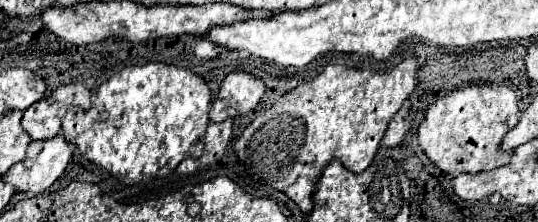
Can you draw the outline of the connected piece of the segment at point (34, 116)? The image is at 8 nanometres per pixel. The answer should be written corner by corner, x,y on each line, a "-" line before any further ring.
69,83
53,89
45,99
33,103
23,111
23,129
31,139
51,139
59,133
61,119
69,105
89,109
91,91
83,83

